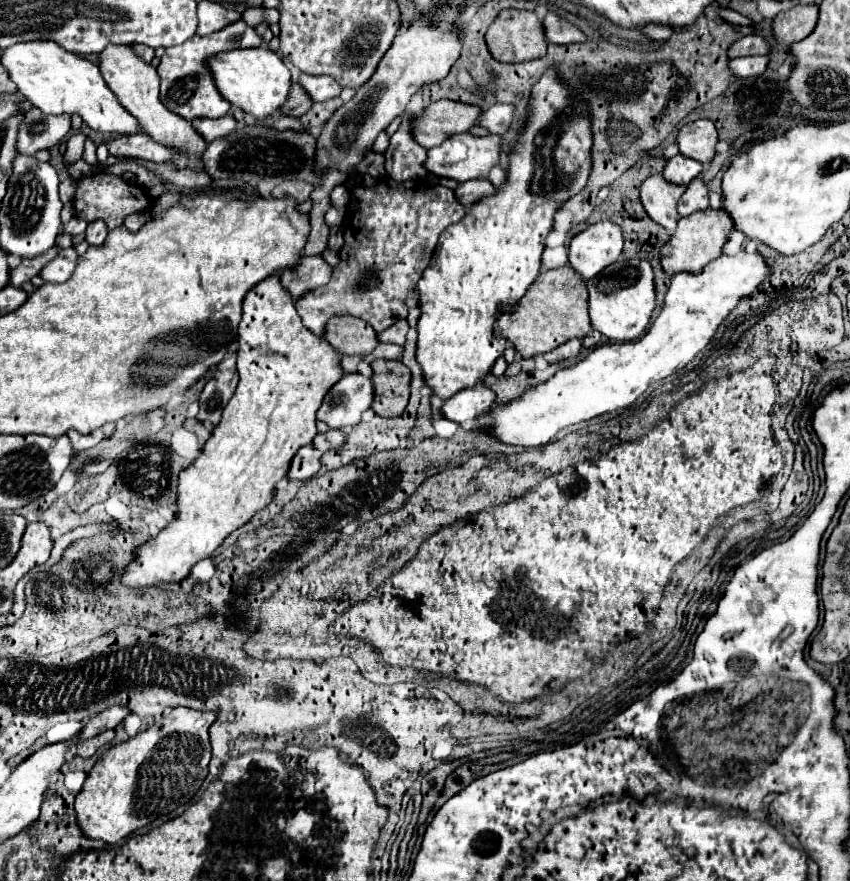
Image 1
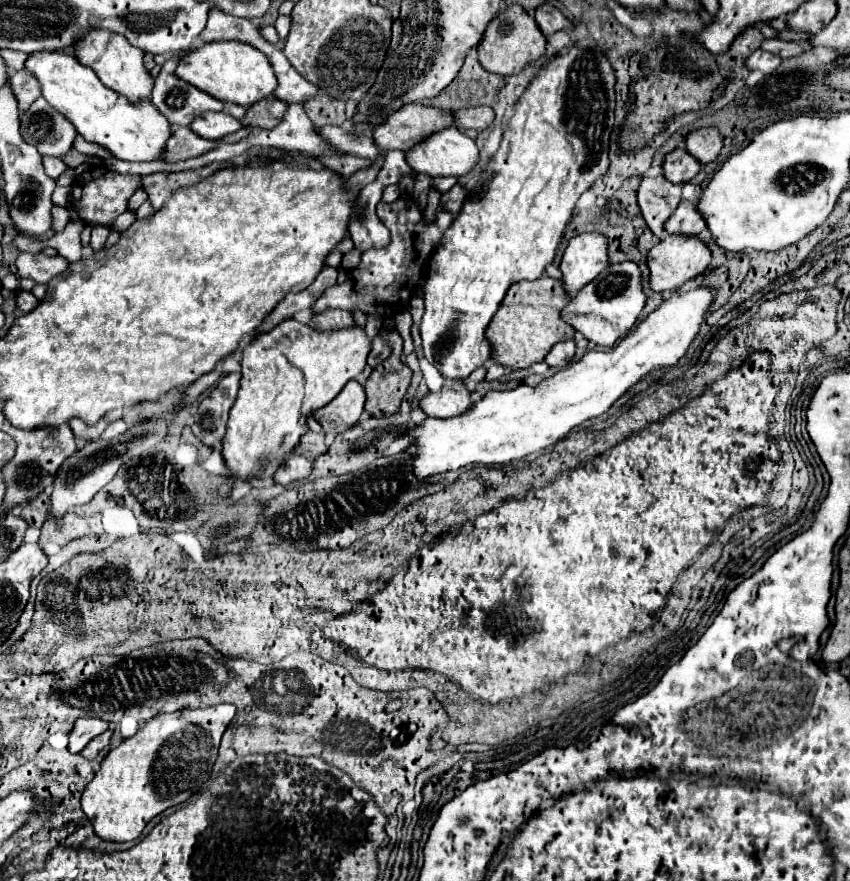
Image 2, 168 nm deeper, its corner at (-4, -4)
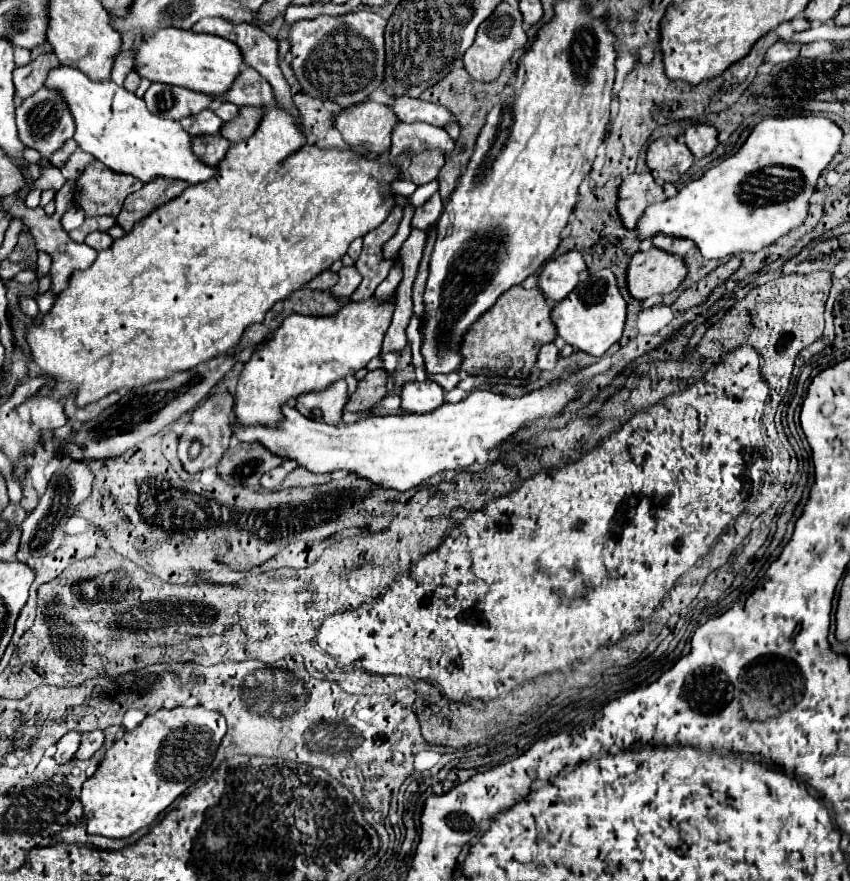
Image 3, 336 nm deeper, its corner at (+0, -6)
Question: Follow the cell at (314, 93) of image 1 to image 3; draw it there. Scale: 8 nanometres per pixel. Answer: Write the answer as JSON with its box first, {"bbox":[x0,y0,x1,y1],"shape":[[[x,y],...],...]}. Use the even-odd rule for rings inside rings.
{"bbox":[218,67,274,107],"shape":[[[242,67],[234,85],[224,95],[220,95],[218,101],[228,101],[238,107],[244,107],[244,105],[262,107],[262,105],[274,103],[274,93],[270,83],[262,75],[258,75],[250,67]]]}

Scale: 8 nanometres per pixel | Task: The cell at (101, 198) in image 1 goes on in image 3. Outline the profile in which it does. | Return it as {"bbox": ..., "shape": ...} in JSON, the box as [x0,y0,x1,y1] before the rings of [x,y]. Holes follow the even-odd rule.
{"bbox":[76,161,140,217],"shape":[[[92,161],[76,181],[76,203],[84,209],[86,217],[118,217],[124,199],[140,187],[138,179],[112,175],[100,161]]]}

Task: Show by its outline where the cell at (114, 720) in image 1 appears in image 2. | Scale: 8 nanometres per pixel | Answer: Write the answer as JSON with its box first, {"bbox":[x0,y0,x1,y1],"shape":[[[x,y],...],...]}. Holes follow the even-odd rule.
{"bbox":[68,717,108,753],"shape":[[[90,717],[76,719],[76,725],[74,725],[72,733],[70,733],[70,745],[68,745],[68,749],[72,753],[80,753],[94,737],[98,737],[106,729],[108,729],[108,721],[90,719]]]}

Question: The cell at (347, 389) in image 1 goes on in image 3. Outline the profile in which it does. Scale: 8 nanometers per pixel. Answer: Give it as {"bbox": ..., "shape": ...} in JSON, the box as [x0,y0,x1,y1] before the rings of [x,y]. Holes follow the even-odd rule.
{"bbox":[296,379,348,425],"shape":[[[338,379],[336,383],[330,383],[322,391],[308,391],[308,393],[298,395],[296,409],[308,419],[336,425],[336,423],[340,423],[346,401],[348,401],[346,381]]]}

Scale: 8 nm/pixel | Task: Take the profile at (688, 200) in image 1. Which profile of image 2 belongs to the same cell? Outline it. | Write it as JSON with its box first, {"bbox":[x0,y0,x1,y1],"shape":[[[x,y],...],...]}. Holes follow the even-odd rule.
{"bbox":[666,199,712,241],"shape":[[[684,199],[678,205],[678,209],[672,213],[672,217],[668,219],[668,225],[666,225],[668,233],[678,233],[678,235],[682,235],[682,227],[686,227],[684,229],[686,235],[698,235],[704,241],[712,239],[710,231],[706,229],[708,225],[704,223],[704,217],[700,215],[696,203],[688,201],[688,199]]]}

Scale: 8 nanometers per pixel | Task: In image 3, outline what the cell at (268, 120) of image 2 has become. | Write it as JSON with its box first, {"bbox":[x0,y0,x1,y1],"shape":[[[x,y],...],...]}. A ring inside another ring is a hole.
{"bbox":[220,107,262,143],"shape":[[[240,107],[238,115],[232,121],[224,123],[224,127],[220,129],[220,135],[232,143],[244,141],[256,131],[260,115],[262,115],[260,107]]]}

